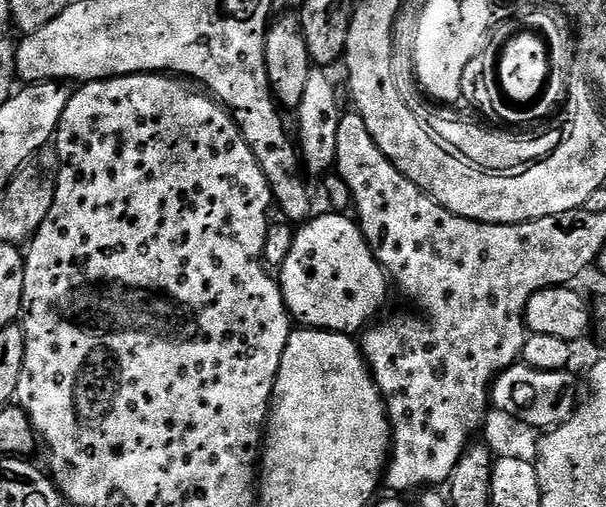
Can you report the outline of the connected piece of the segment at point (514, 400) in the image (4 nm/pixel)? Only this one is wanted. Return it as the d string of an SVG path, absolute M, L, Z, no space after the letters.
M515 363L494 380L490 400L495 410L507 412L539 431L549 431L573 415L580 393L578 397L578 385L570 371L540 371L525 363Z

